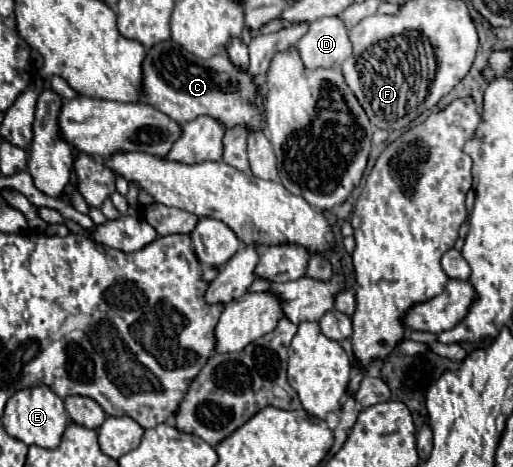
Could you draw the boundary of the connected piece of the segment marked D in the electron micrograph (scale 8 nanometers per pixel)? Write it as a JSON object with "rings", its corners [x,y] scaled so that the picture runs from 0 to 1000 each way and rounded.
{"rings":[[[624,36],[600,54],[600,71],[581,88],[581,109],[600,148],[651,143],[686,113],[678,66],[663,36]]]}

